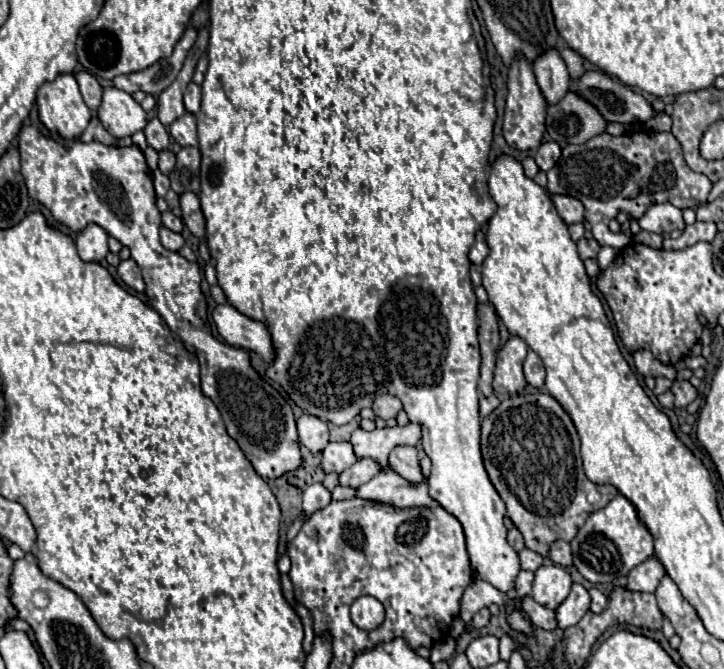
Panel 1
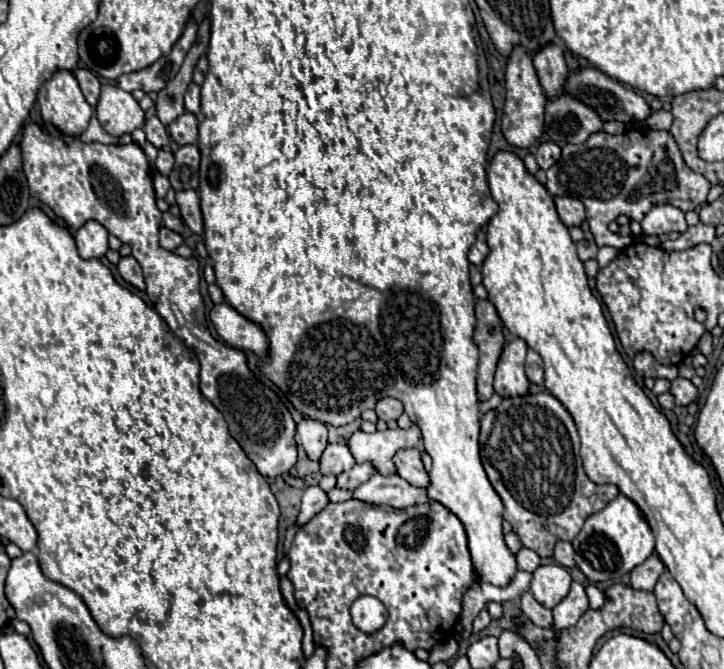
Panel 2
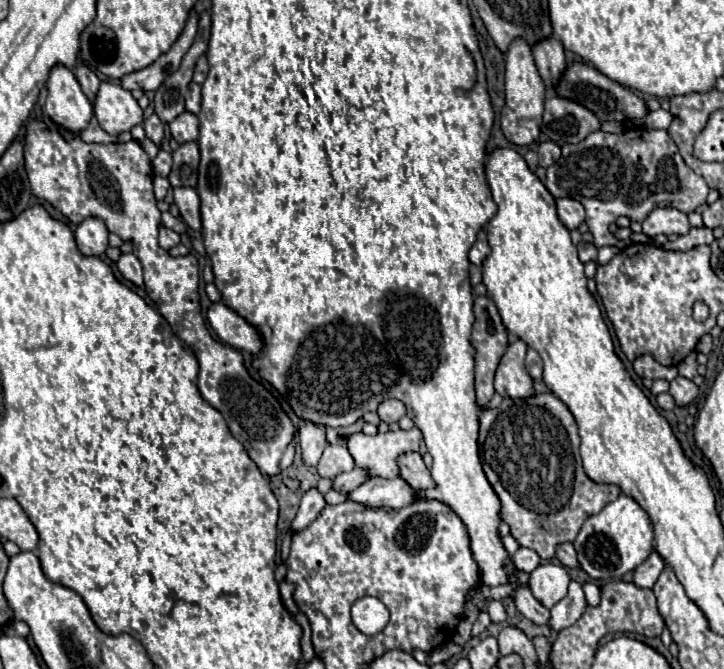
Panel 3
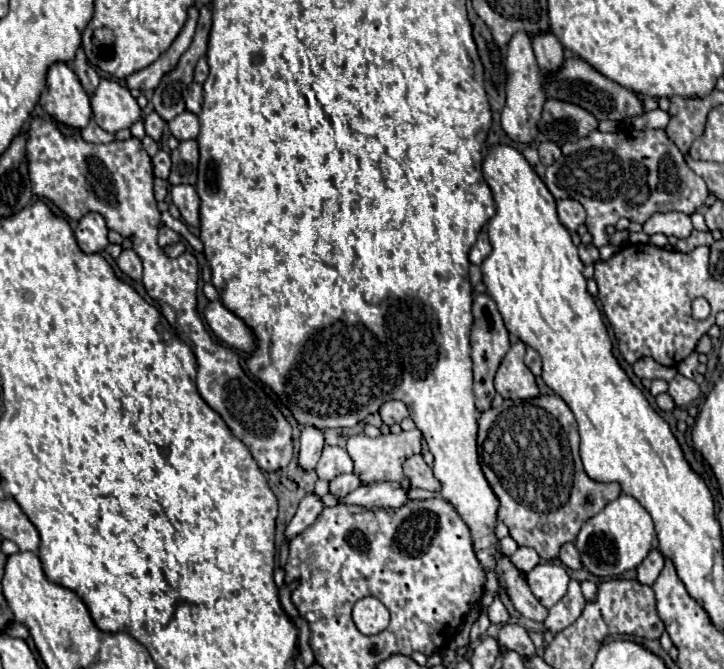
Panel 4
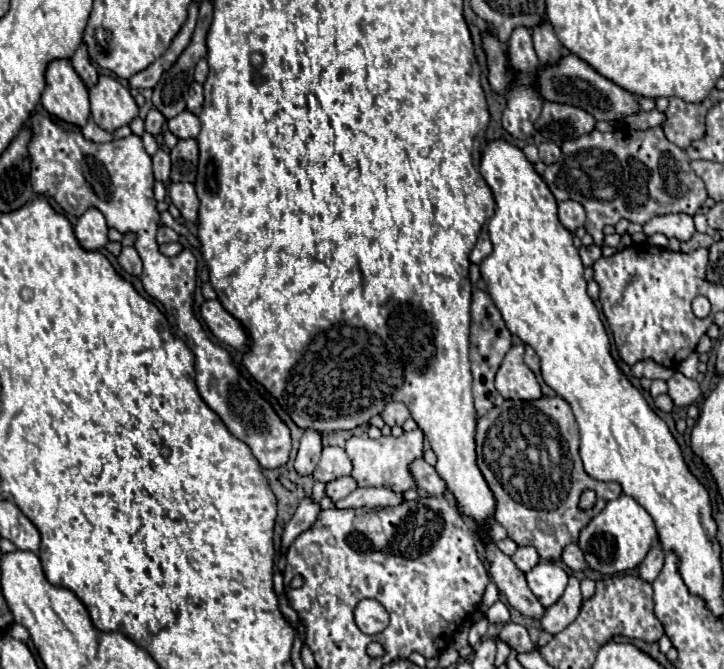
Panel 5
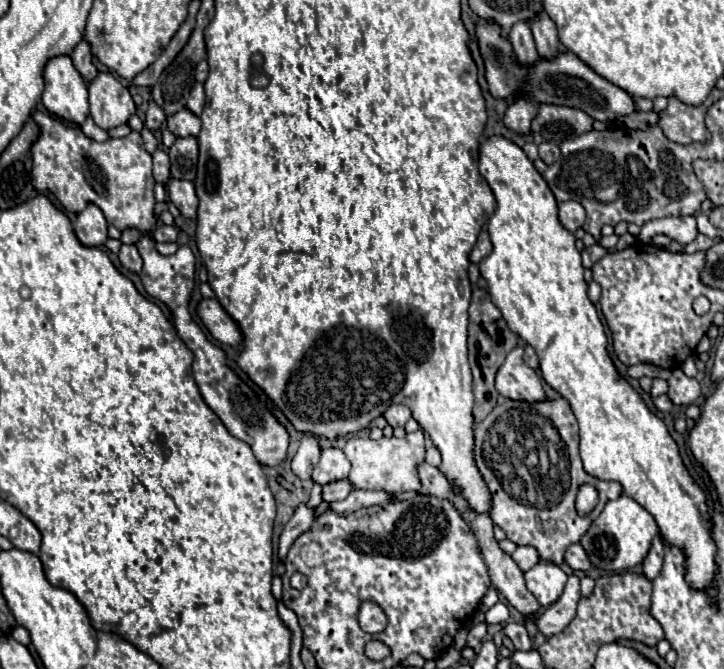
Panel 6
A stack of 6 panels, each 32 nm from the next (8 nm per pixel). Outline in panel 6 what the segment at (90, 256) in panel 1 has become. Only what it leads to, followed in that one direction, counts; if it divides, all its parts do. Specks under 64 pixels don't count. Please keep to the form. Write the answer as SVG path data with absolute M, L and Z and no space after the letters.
M90 204L84 212L80 212L74 224L74 232L78 240L88 248L104 246L108 240L108 228L106 228L106 220L100 208Z

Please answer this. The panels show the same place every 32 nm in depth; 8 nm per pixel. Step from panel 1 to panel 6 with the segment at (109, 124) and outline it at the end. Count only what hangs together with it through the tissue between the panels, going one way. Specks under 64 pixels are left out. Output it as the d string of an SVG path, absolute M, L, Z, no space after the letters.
M100 72L92 84L90 92L90 116L94 122L104 128L116 128L128 124L130 116L136 114L136 104L126 86L122 86L112 74Z

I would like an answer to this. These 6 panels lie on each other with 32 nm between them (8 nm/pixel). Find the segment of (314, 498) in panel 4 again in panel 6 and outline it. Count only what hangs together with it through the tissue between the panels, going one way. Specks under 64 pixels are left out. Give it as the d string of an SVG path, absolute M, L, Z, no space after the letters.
M300 504L300 506L296 508L294 516L292 516L290 522L284 526L284 532L282 532L282 536L280 536L280 550L278 550L278 554L280 554L282 560L286 558L288 548L292 546L292 542L294 542L302 532L306 532L306 530L312 526L314 518L316 518L316 510L314 510L314 508L308 508L306 504Z

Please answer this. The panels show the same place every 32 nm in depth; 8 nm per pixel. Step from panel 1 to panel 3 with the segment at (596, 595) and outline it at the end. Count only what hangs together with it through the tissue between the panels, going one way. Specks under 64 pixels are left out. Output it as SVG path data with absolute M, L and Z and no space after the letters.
M586 582L582 588L584 588L588 604L590 606L598 606L600 604L600 588L596 584L592 584L592 582Z

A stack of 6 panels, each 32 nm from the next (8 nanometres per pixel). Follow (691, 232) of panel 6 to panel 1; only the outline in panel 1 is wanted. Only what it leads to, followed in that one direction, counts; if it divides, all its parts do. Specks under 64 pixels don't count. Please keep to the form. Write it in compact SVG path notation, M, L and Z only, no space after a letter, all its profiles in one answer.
M668 202L662 204L652 204L640 218L638 218L638 226L646 232L672 232L676 228L684 228L684 220L682 220L682 212Z

